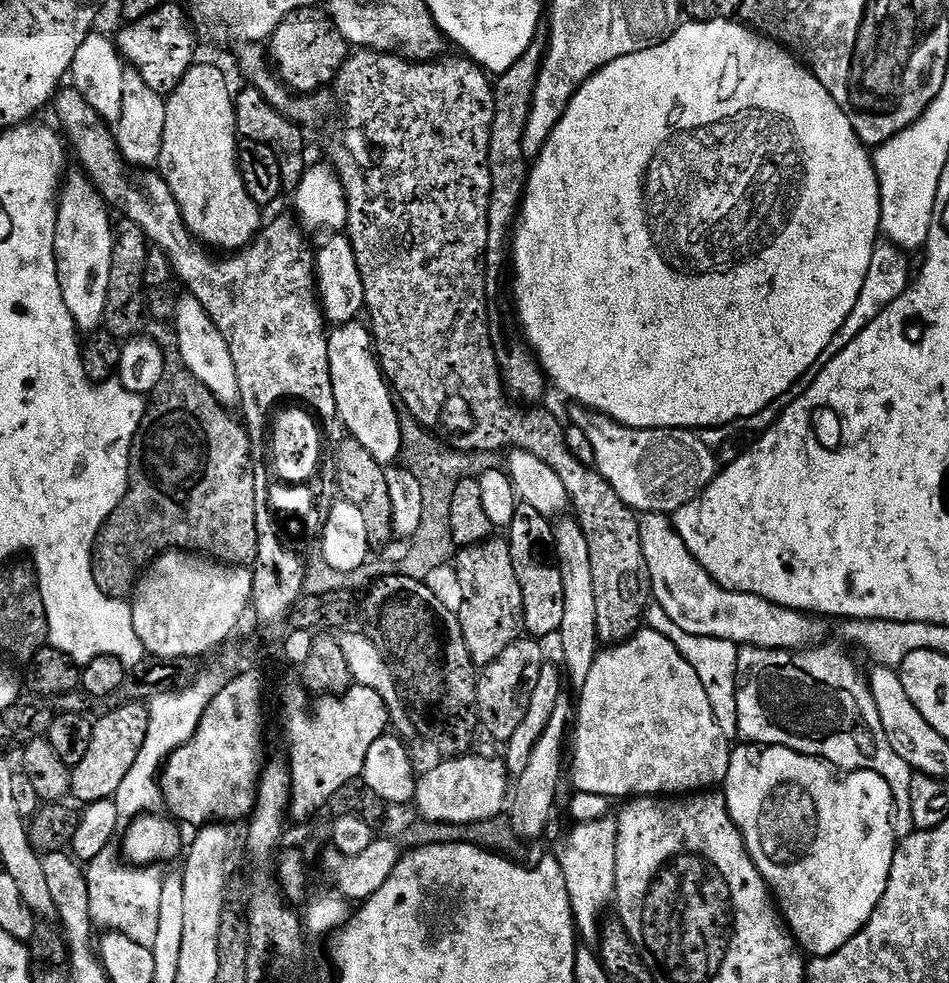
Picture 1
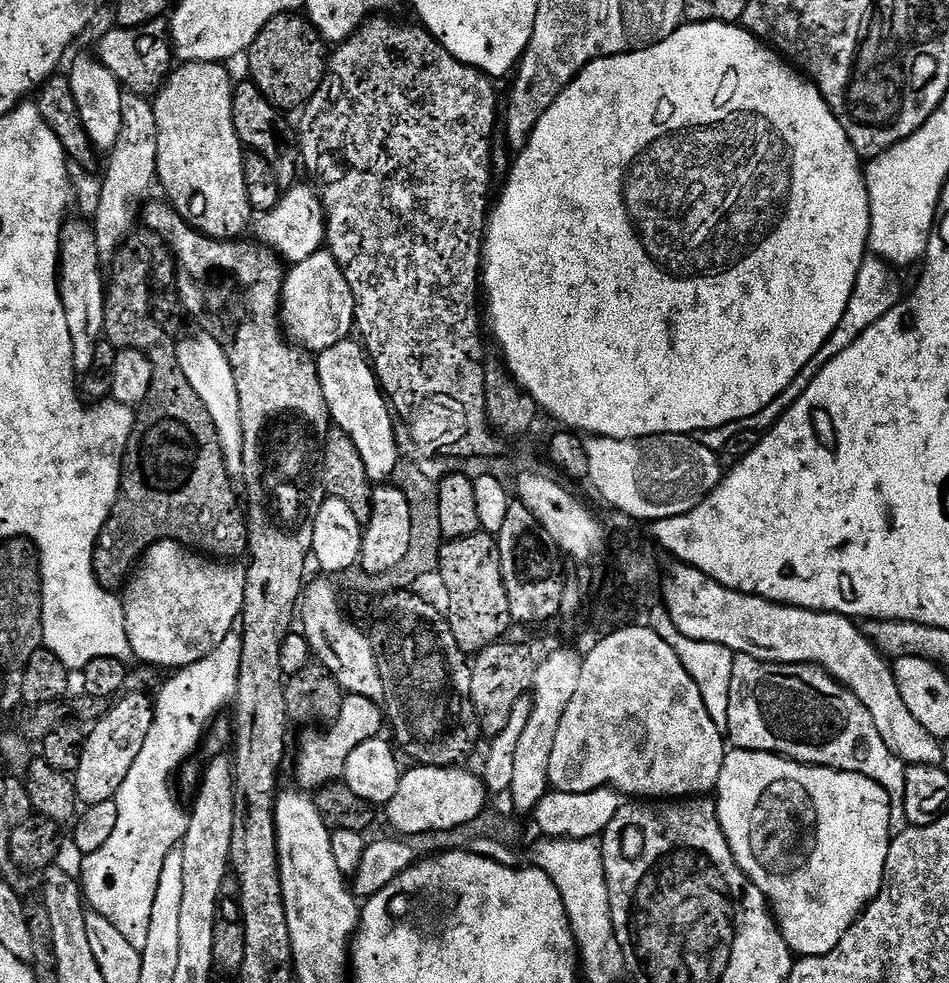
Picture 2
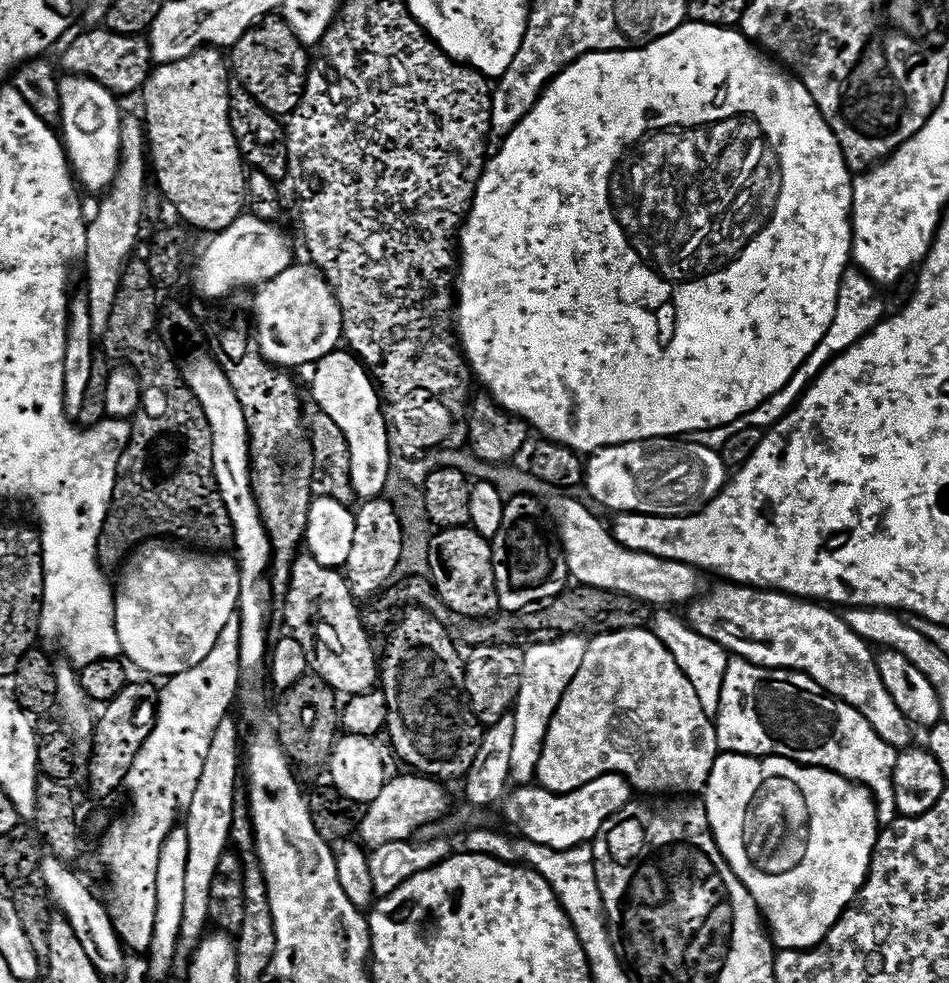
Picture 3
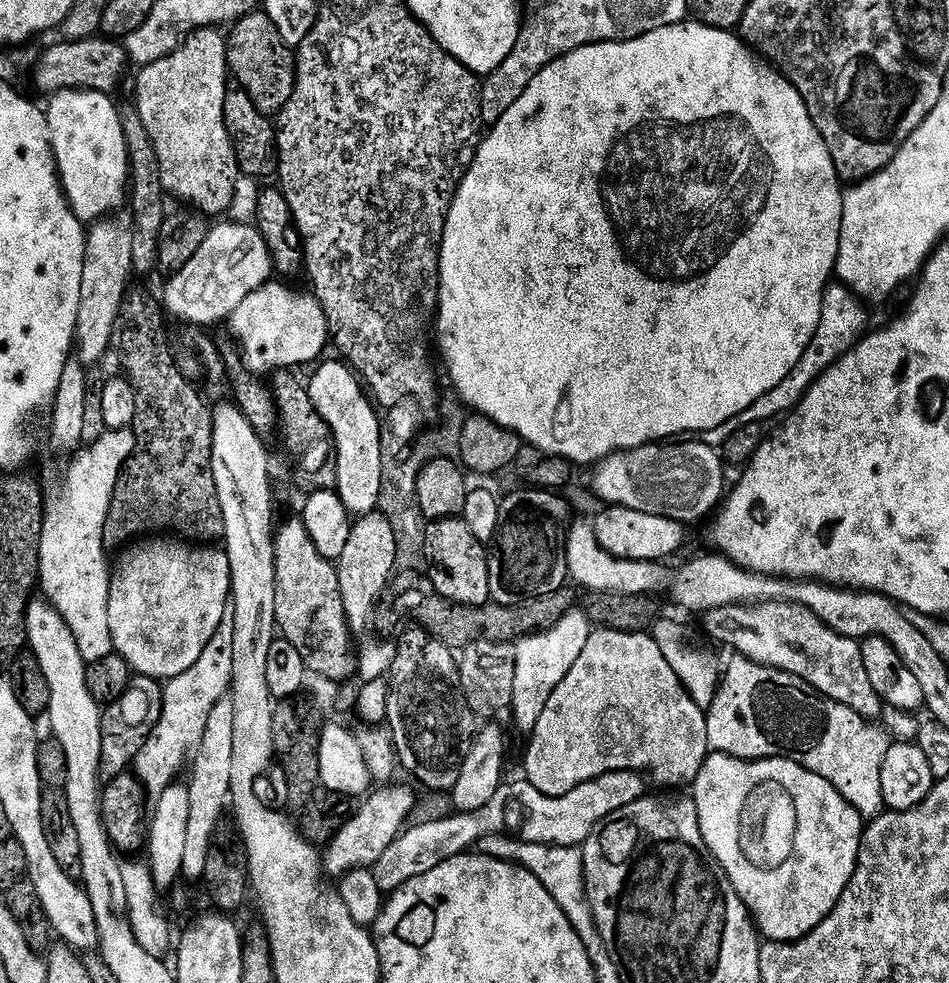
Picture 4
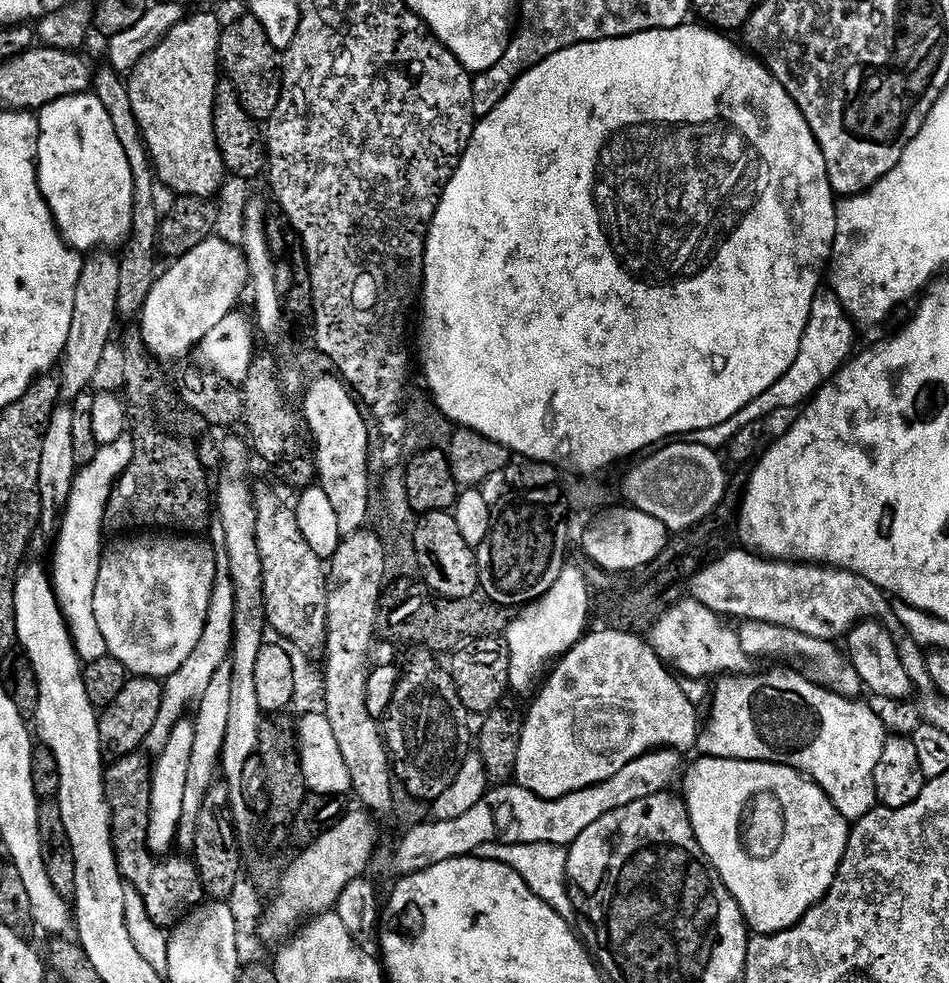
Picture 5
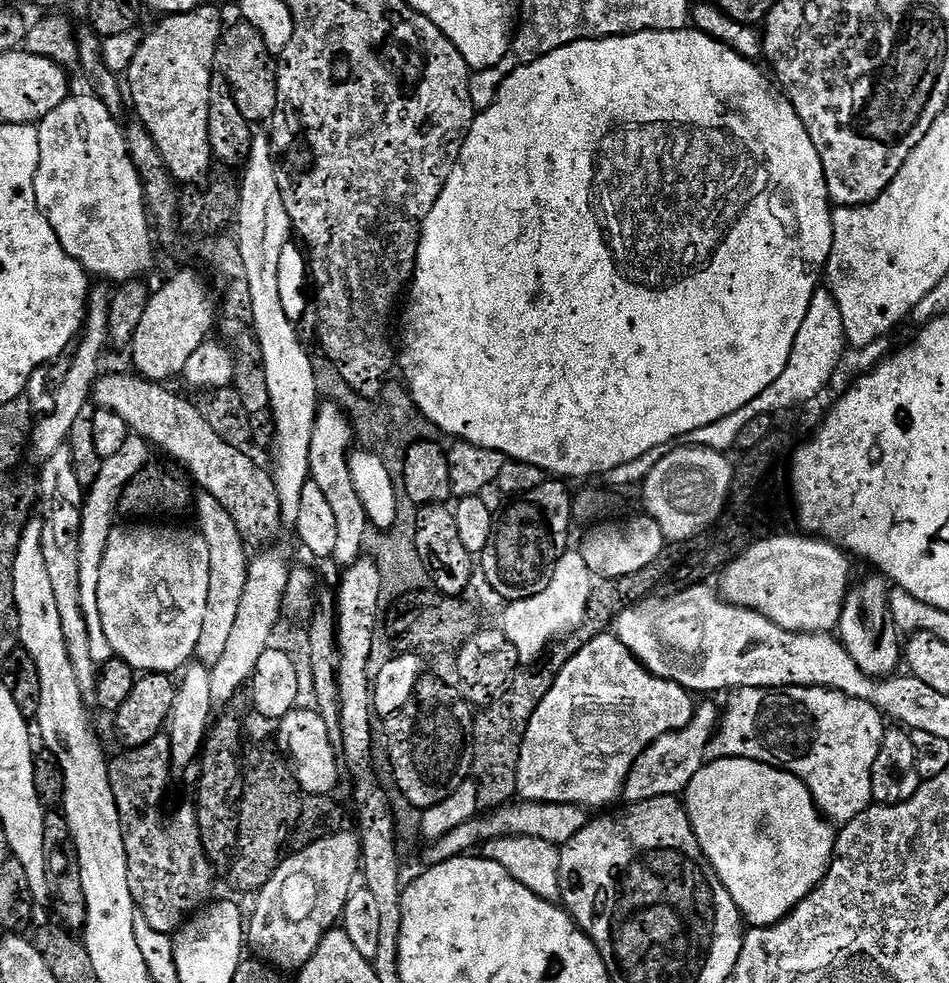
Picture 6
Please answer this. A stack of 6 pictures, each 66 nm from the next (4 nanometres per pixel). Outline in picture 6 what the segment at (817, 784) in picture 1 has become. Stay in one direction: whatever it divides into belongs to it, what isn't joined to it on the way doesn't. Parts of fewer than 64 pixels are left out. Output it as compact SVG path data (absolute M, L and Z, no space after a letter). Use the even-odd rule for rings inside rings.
M742 756L716 758L711 762L705 763L704 767L698 770L698 774L694 774L694 778L686 789L687 796L686 807L688 809L688 817L692 823L692 829L696 835L696 841L699 842L700 849L704 851L704 856L708 859L709 864L712 865L712 868L718 874L722 886L726 886L730 898L734 898L734 902L746 917L749 925L765 928L783 920L820 885L822 878L828 873L828 867L832 864L832 854L836 851L837 829L825 819L812 800L810 790L793 772L786 772L783 768L771 768L765 761L749 760Z

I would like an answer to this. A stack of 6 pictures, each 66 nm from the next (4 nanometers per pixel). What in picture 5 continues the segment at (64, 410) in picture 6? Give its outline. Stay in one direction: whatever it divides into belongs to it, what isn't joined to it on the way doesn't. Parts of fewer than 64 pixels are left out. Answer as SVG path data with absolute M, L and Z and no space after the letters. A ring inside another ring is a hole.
M97 250L84 260L78 290L74 294L74 322L70 322L70 338L66 338L62 368L62 388L75 398L89 387L88 383L100 372L112 331L118 322L118 282L121 281L121 257L108 250Z

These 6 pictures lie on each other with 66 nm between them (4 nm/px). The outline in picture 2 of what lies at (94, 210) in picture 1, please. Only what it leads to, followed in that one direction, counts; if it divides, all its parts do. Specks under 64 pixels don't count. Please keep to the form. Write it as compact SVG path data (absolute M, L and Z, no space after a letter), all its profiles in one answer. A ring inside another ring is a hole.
M67 221L60 232L60 266L58 269L58 279L60 282L60 297L62 298L63 310L66 313L66 324L69 327L71 345L74 351L74 368L77 375L83 376L88 373L91 363L94 362L94 353L104 335L104 308L106 296L106 276L104 268L102 272L104 258L98 250L95 229L88 223Z

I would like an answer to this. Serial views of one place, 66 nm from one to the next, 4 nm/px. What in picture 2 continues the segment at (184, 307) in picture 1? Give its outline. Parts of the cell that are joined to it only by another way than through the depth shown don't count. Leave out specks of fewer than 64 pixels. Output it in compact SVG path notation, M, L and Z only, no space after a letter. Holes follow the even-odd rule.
M199 330L181 335L176 340L177 366L179 375L190 386L194 386L194 394L202 398L202 406L210 413L210 422L214 422L214 430L218 434L218 442L222 446L224 464L229 473L240 474L244 470L244 431L242 430L242 406L238 402L238 382L234 378L232 363L228 357L229 349L223 348L221 337L213 336L207 330Z

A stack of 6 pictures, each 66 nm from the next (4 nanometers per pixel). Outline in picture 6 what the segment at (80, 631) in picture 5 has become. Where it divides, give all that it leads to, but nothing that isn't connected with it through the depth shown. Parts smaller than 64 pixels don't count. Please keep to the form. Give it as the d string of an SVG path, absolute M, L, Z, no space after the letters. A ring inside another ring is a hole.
M130 434L126 437L119 452L103 459L100 463L99 472L94 481L87 489L84 505L81 509L81 527L78 534L77 549L79 551L78 564L78 586L80 593L80 606L84 619L89 630L89 640L91 644L91 660L95 665L104 664L113 659L114 653L109 645L109 640L102 630L102 622L97 612L97 594L94 592L96 586L96 574L98 574L98 562L100 562L100 552L104 546L106 530L108 530L108 510L110 510L110 488L118 488L121 483L125 483L129 478L138 476L148 465L151 447L148 441L142 437Z

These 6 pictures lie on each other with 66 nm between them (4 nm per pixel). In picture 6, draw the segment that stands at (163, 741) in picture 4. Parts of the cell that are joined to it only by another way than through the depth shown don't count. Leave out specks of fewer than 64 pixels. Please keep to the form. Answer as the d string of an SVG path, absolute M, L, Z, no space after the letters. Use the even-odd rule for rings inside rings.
M200 490L195 493L194 508L195 504L196 520L200 523L197 524L198 530L202 538L206 538L206 546L210 550L210 584L209 593L206 594L206 614L202 617L202 634L198 634L194 656L199 663L211 666L218 662L229 641L230 630L238 614L239 599L246 588L250 553L235 526L234 518L221 502Z

